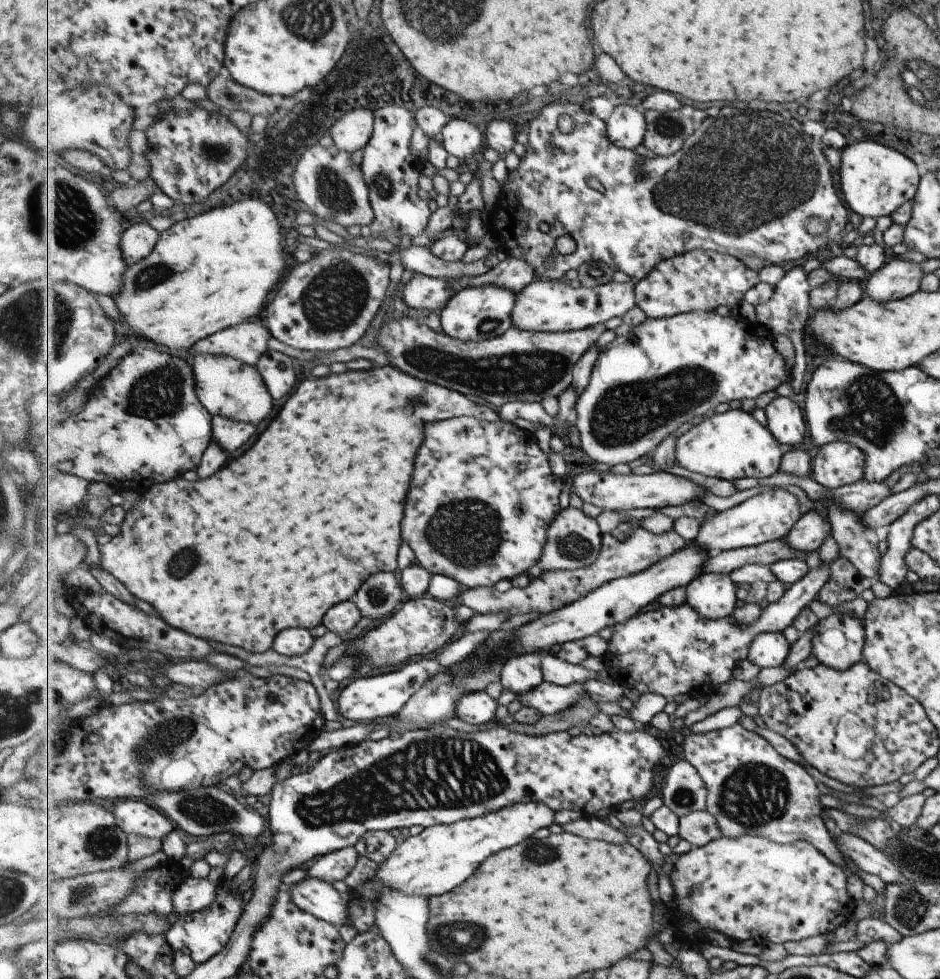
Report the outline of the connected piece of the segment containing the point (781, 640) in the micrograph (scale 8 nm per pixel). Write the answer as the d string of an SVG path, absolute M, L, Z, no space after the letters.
M782 632L757 634L749 646L748 660L751 664L758 666L759 669L781 668L787 662L792 648L793 645Z

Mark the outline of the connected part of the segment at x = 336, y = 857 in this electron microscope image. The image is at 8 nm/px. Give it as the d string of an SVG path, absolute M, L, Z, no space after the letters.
M355 847L330 852L320 856L313 866L306 870L306 877L313 876L329 883L345 880L353 872L359 856Z

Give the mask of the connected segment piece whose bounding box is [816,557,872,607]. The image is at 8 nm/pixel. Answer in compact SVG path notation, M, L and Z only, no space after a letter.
M839 557L829 564L829 578L816 594L816 599L829 607L838 606L857 598L863 590L869 589L871 583L870 579L854 572L845 557Z

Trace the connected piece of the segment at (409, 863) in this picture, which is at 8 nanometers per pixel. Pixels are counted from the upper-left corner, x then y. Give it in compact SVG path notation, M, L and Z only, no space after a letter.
M543 802L514 804L479 818L460 820L451 824L438 824L424 828L418 835L409 836L393 854L378 866L375 875L364 882L362 889L349 890L349 924L358 934L376 930L375 902L381 888L395 888L407 896L434 896L455 890L476 874L477 869L493 854L511 848L531 838L536 832L553 826L555 812Z

